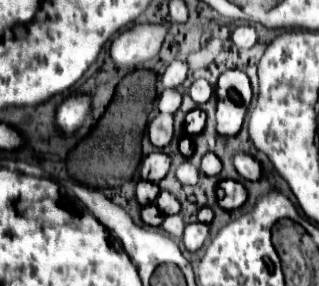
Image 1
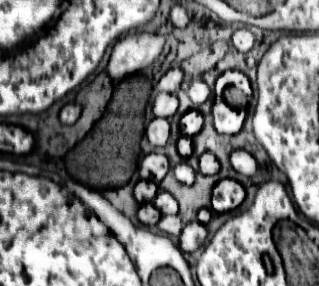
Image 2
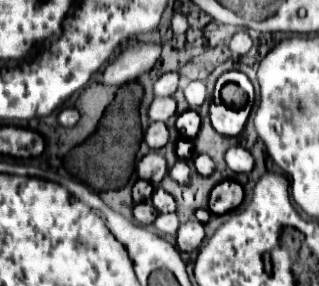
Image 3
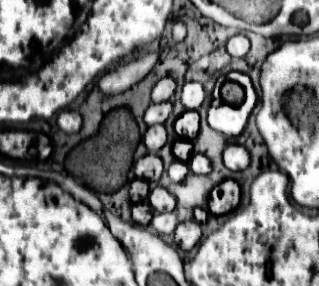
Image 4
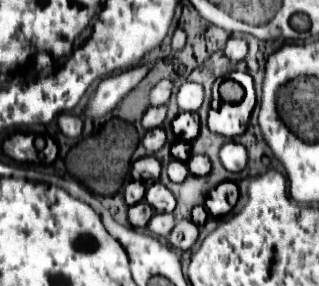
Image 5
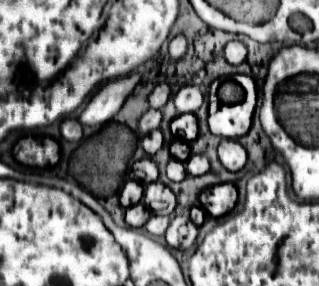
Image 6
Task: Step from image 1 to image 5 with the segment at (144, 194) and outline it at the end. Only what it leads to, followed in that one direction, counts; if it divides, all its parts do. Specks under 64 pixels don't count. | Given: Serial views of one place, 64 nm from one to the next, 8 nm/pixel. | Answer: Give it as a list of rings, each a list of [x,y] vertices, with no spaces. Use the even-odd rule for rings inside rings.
[[[132,180],[132,182],[126,186],[126,190],[124,190],[124,200],[126,200],[128,206],[132,206],[132,204],[142,202],[142,200],[144,200],[144,194],[146,194],[146,186],[144,186],[144,182]]]

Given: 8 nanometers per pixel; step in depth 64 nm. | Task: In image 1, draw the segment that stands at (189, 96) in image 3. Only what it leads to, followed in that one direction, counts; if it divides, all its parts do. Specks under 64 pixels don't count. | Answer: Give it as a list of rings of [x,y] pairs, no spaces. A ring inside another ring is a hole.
[[[196,80],[192,86],[190,86],[190,96],[192,96],[192,100],[200,106],[200,104],[204,104],[204,102],[208,102],[210,100],[210,96],[212,96],[212,92],[214,92],[214,88],[210,86],[210,82],[208,80]]]

